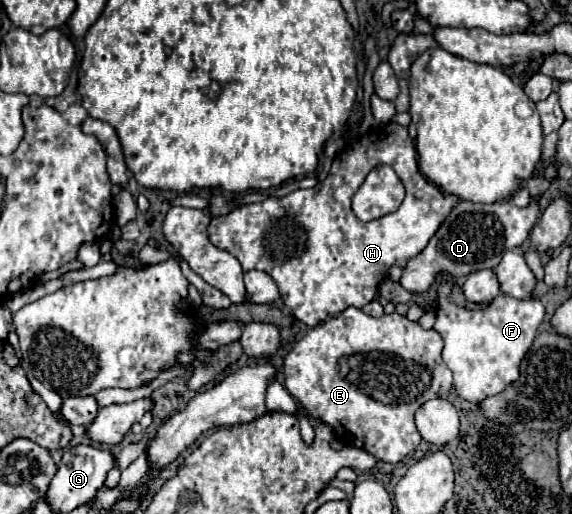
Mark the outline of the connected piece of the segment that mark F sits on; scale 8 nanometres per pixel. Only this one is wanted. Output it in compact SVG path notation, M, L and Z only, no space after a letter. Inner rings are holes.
M443 275L437 291L437 319L433 329L443 337L443 361L453 371L453 387L461 399L477 403L485 397L497 395L509 383L519 379L519 365L529 351L537 327L545 317L545 307L539 299L515 299L499 295L491 301L491 307L483 311L471 311L451 303L453 283Z

